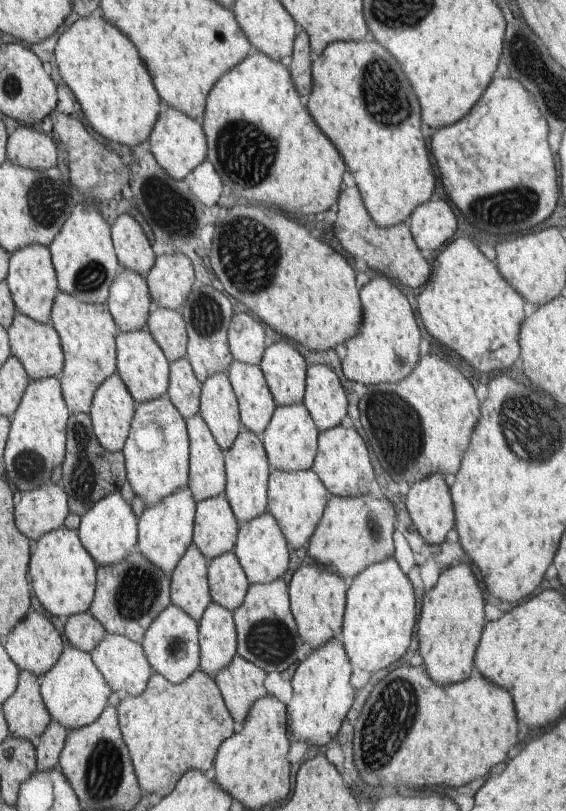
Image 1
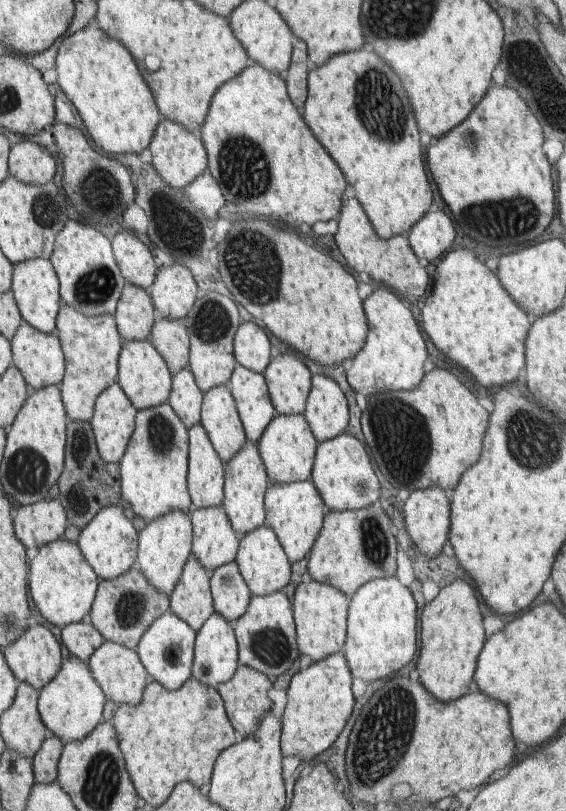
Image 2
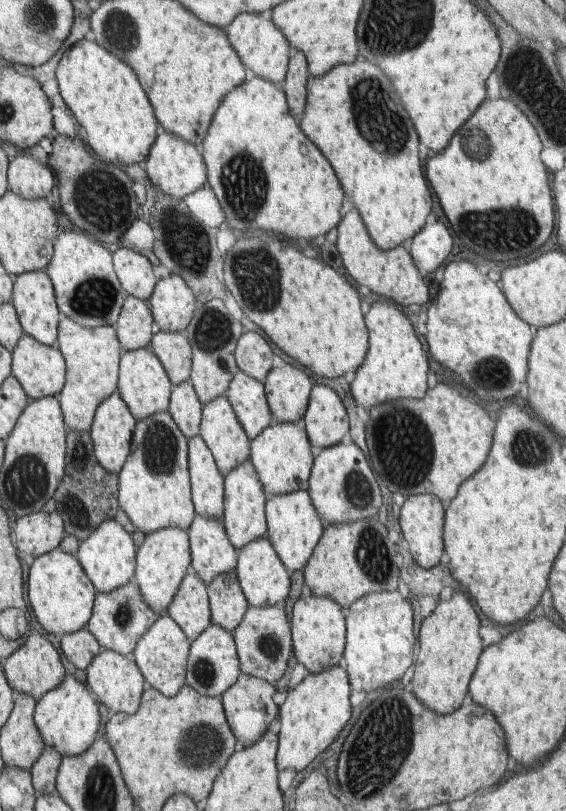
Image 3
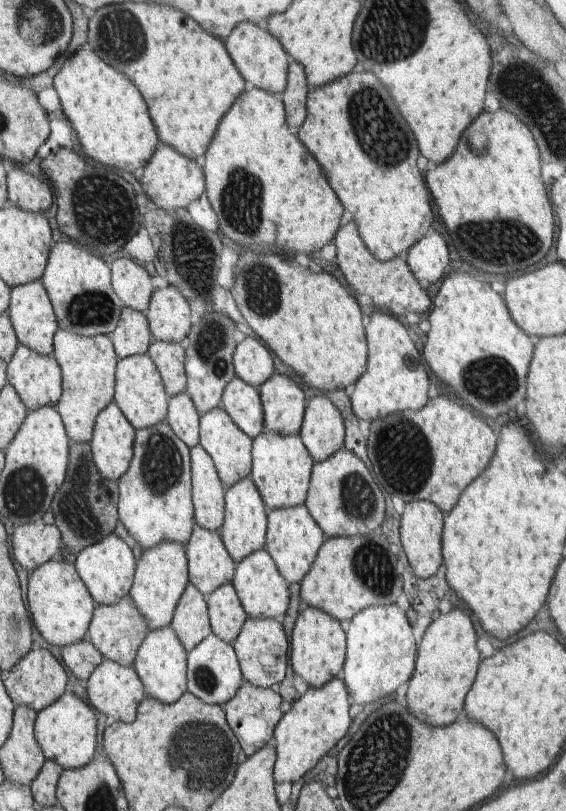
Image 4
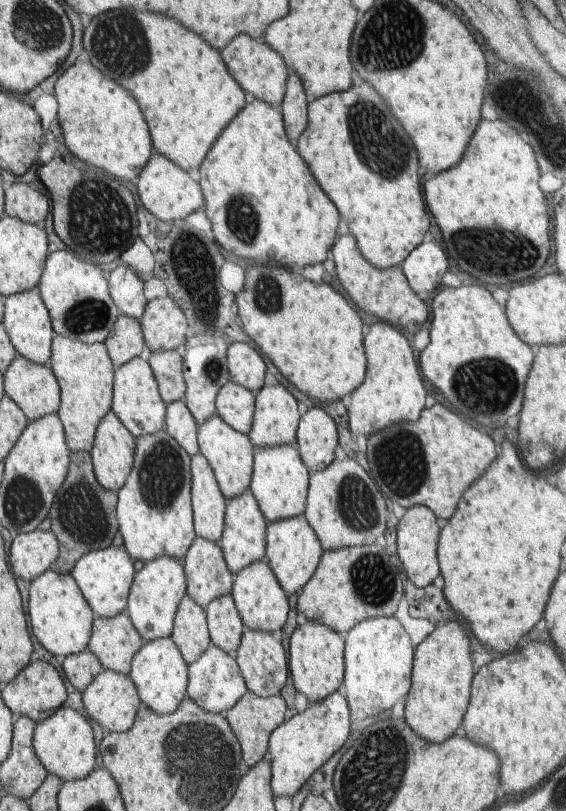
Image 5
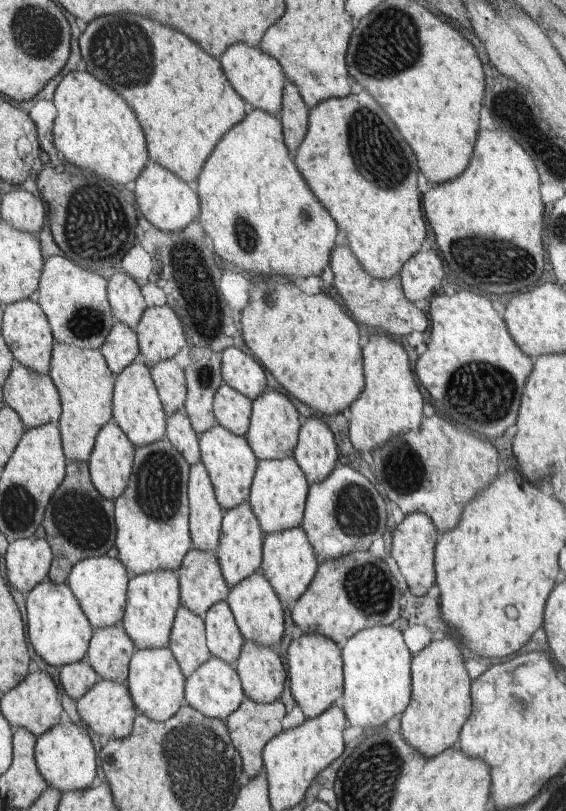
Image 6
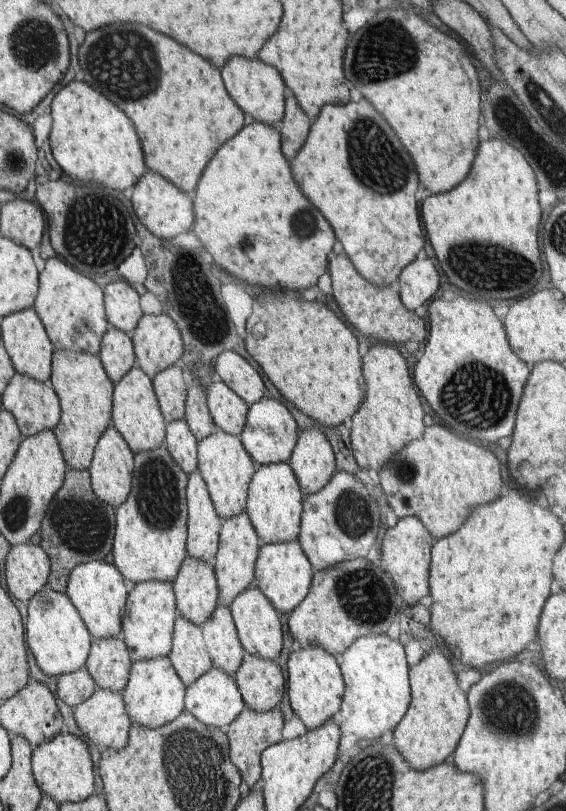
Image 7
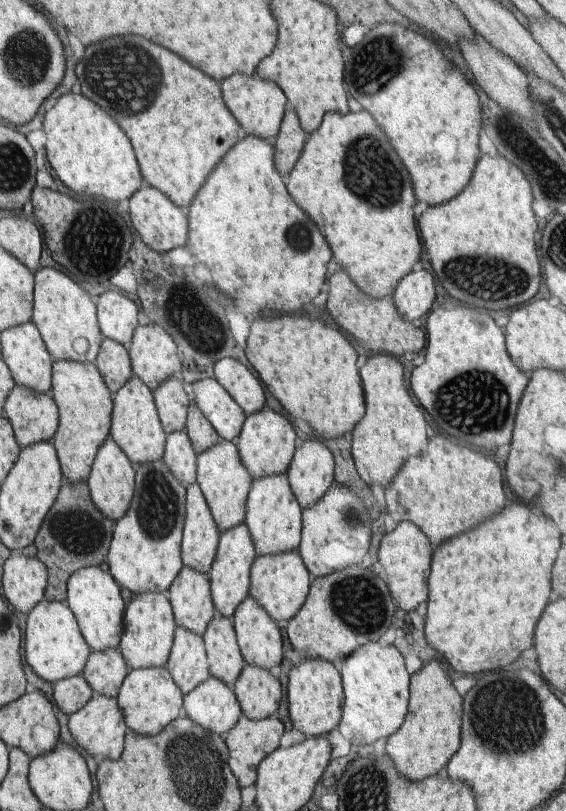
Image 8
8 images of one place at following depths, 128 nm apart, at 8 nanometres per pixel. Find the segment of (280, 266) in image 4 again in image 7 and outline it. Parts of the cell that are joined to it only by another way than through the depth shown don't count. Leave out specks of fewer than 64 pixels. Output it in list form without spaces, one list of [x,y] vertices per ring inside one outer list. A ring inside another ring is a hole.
[[[266,289],[258,296],[256,306],[251,309],[249,320],[246,320],[246,353],[262,368],[268,380],[288,402],[291,402],[313,421],[322,426],[342,425],[346,418],[351,418],[363,404],[366,384],[362,376],[362,362],[358,354],[358,342],[350,328],[326,308],[322,302],[308,302],[295,291]]]

